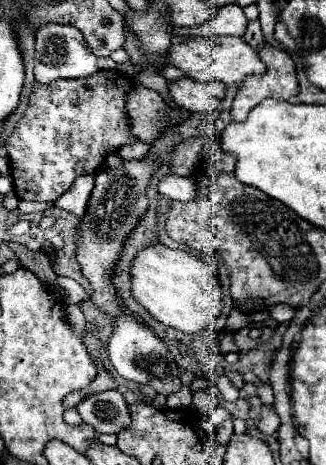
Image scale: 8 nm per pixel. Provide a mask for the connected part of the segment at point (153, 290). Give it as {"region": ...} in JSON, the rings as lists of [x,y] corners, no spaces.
{"region":[[[163,244],[149,246],[135,258],[131,276],[133,296],[165,326],[171,326],[185,334],[197,334],[209,328],[215,318],[221,316],[223,292],[217,278],[217,268],[211,268],[193,254],[173,250]]]}

